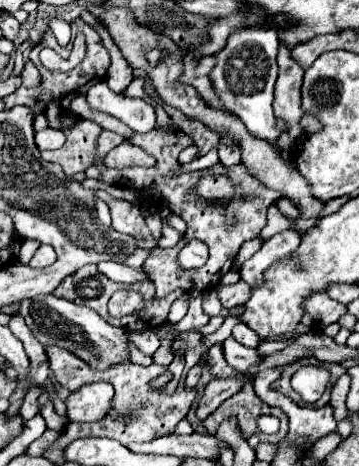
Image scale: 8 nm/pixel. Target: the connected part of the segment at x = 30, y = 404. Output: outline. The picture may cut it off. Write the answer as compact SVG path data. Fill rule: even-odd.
M37 387L27 393L27 399L23 399L23 407L21 407L23 419L31 419L39 413L39 395L41 395L41 389L37 389Z

